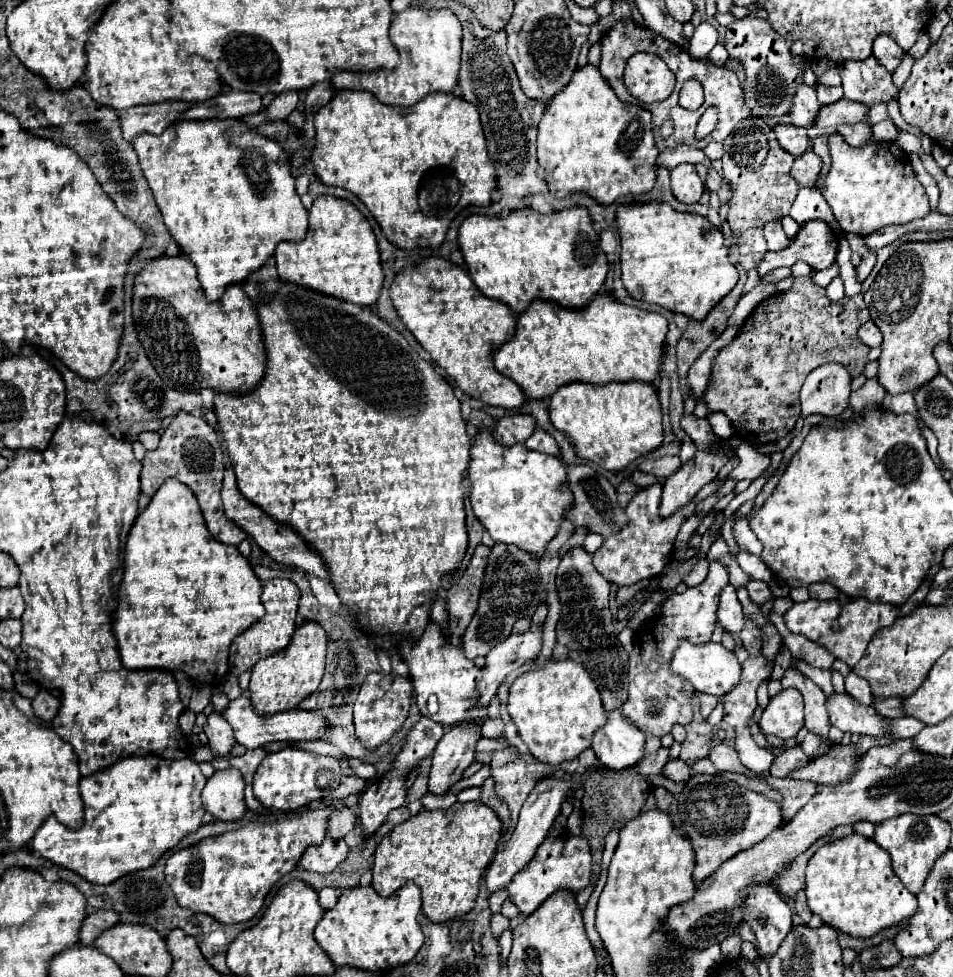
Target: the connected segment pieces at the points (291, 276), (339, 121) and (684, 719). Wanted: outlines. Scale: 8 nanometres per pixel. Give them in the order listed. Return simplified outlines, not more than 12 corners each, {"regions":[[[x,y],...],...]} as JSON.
{"regions":[[[320,195],[306,237],[280,243],[278,275],[374,307],[384,271],[374,231]],[[340,91],[314,117],[318,179],[400,249],[440,249],[496,189],[456,95],[388,107]],[[728,571],[672,593],[630,653],[620,713],[662,737],[694,719],[678,641],[708,643]]]}

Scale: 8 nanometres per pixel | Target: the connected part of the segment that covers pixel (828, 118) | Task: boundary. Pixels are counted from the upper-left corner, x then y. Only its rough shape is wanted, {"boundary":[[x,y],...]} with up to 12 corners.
{"boundary":[[840,99],[820,109],[816,127],[868,123],[868,107]]}

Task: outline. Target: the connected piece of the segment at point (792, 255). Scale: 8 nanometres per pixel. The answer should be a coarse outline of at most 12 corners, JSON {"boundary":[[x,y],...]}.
{"boundary":[[808,221],[786,249],[767,251],[760,276],[796,261],[822,271],[838,239],[824,221]]}

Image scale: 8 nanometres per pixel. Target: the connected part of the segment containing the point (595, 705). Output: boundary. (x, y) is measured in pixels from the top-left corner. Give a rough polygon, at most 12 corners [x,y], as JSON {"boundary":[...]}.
{"boundary":[[572,659],[510,687],[508,713],[530,753],[576,759],[608,719]]}

